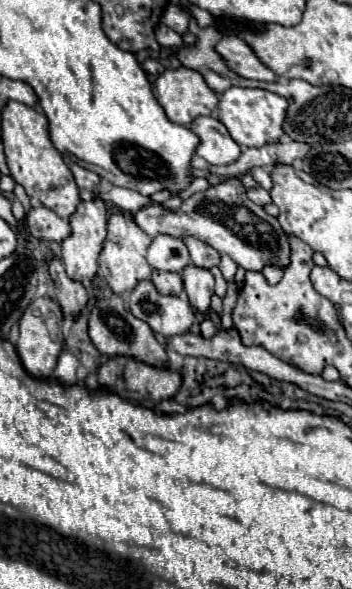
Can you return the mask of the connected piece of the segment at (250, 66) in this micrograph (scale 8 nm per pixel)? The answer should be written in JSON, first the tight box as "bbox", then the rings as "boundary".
{"bbox":[217,35,277,81],"boundary":[[[223,35],[217,43],[217,51],[225,57],[227,65],[241,77],[257,81],[277,81],[277,75],[257,59],[255,51],[241,37]]]}

